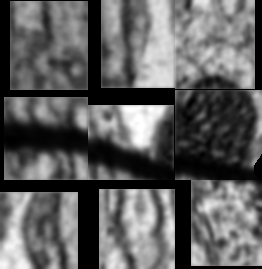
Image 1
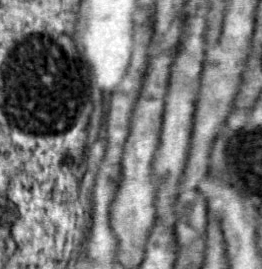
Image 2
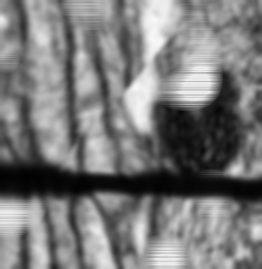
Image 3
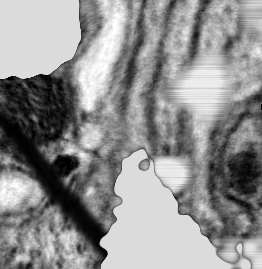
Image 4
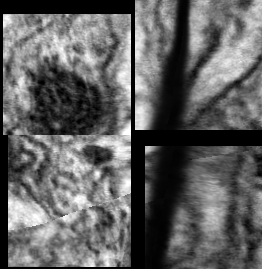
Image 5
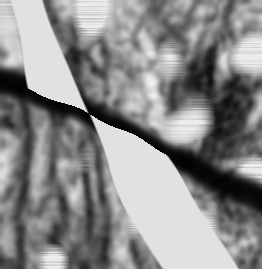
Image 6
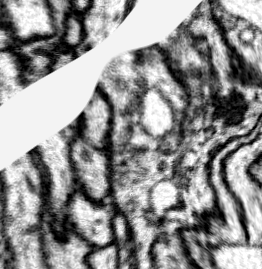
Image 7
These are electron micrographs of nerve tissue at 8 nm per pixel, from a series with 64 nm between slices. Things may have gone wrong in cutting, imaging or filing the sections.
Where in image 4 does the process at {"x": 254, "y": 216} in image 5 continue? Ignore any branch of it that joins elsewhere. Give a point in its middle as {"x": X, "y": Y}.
{"x": 243, "y": 223}

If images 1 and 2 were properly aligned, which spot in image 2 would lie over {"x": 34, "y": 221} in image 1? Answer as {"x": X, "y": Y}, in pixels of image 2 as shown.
{"x": 229, "y": 244}

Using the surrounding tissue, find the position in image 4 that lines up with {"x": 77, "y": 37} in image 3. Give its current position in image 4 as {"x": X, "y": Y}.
{"x": 186, "y": 36}

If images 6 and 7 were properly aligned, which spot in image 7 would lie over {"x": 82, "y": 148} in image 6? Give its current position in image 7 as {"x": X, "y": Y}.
{"x": 107, "y": 208}

